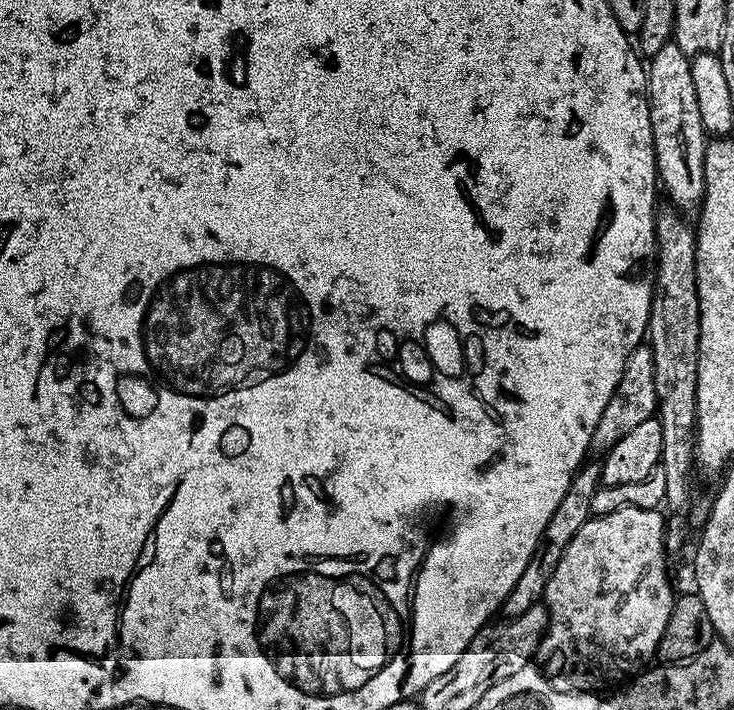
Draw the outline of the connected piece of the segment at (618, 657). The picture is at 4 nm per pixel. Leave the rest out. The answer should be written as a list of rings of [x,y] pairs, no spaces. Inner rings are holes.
[[[623,508],[614,514],[592,516],[566,546],[566,554],[550,574],[542,601],[548,610],[548,628],[540,643],[538,668],[553,689],[599,693],[600,688],[611,689],[653,663],[674,601],[664,546],[665,519],[665,513],[654,508]]]

